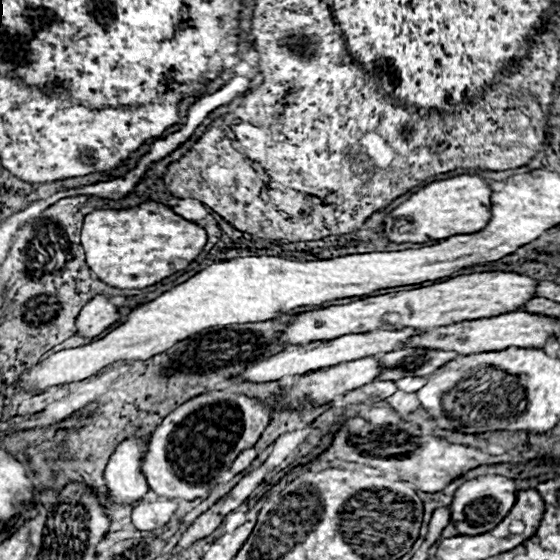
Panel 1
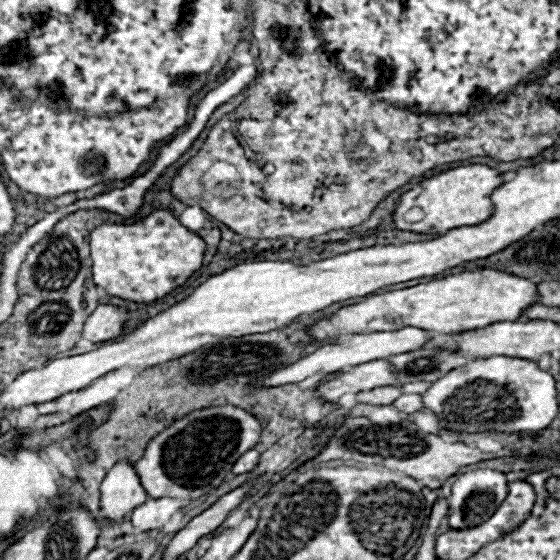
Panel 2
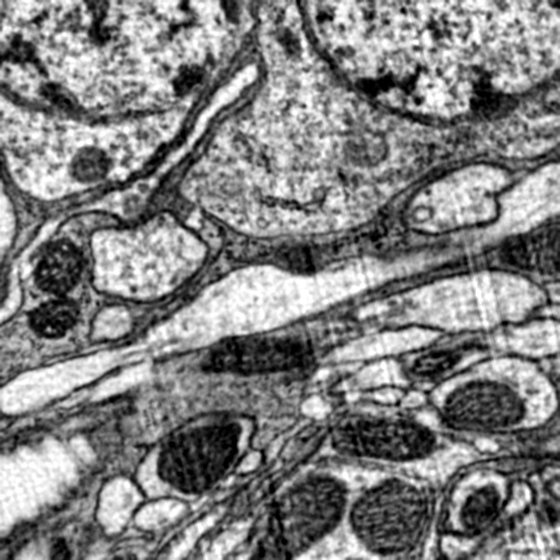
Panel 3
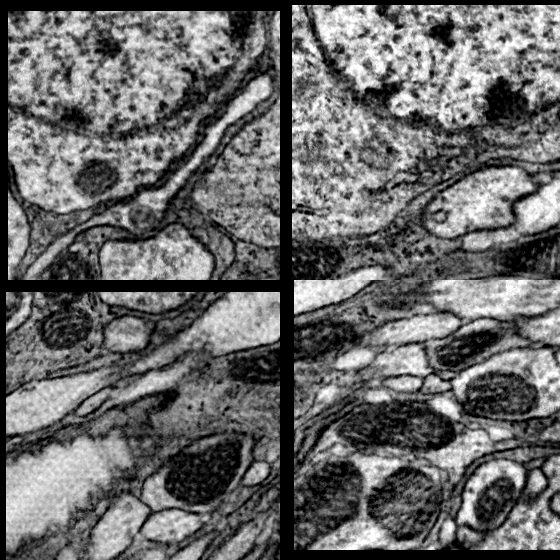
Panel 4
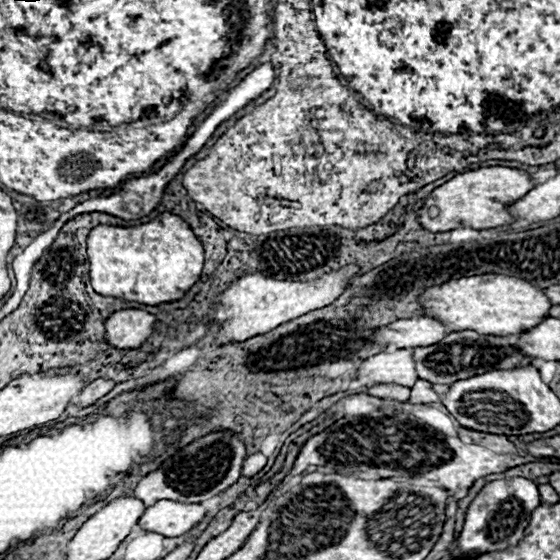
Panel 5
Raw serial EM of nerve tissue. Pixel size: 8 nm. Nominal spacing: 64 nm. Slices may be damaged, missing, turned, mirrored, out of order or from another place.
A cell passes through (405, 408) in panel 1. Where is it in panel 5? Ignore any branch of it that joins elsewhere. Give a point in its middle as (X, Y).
(422, 394)

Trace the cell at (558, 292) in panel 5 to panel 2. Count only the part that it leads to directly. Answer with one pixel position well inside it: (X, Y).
(552, 294)

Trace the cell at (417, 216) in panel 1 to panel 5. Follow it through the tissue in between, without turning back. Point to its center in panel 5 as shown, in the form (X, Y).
(471, 200)

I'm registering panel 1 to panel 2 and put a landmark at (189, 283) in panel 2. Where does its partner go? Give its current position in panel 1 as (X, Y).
(193, 269)

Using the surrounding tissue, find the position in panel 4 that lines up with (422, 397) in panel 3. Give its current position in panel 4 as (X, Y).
(436, 386)

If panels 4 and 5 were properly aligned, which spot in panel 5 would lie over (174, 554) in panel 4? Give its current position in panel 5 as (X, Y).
(168, 544)

